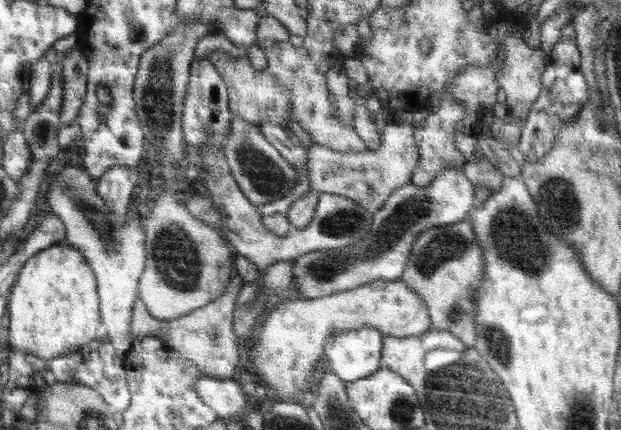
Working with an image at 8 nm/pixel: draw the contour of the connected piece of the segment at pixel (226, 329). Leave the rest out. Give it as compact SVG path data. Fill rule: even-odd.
M235 273L234 279L230 281L230 288L226 289L222 297L174 320L154 318L141 299L137 299L133 323L130 325L130 337L133 341L135 338L155 335L165 346L176 349L183 357L194 362L204 375L233 377L239 363L239 341L235 337L236 333L233 333L233 303L238 299L237 295L243 285L242 277Z

